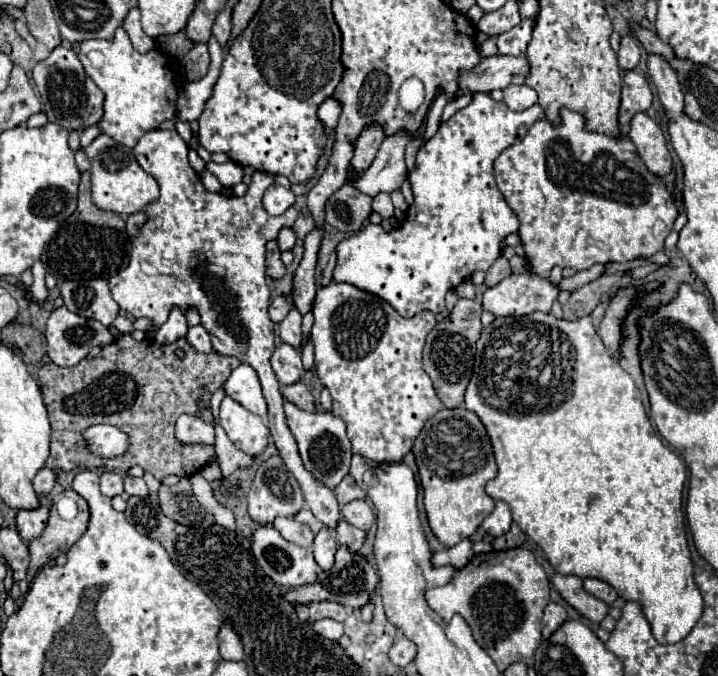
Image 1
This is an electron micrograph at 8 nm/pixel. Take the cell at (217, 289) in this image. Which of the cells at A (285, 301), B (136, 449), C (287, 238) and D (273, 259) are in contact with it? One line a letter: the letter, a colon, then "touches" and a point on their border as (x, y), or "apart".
A: touches (268, 313)
B: touches (227, 355)
C: touches (281, 229)
D: touches (264, 257)

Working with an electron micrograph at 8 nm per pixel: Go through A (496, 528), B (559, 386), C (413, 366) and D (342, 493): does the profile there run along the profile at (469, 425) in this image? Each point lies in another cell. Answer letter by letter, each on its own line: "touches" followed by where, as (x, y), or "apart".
A: touches (489, 513)
B: touches (491, 446)
C: touches (423, 427)
D: apart

